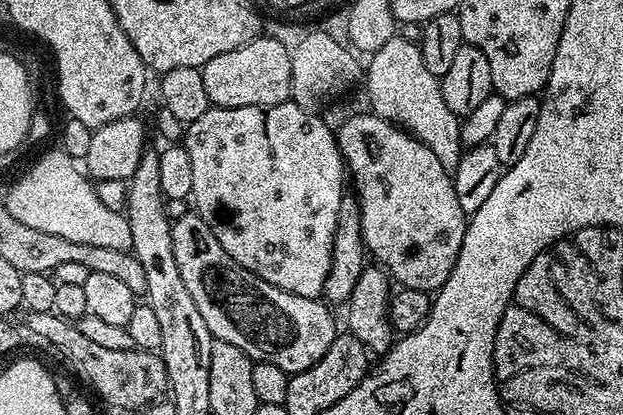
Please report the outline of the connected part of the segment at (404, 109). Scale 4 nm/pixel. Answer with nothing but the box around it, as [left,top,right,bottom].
[366,37,463,173]

